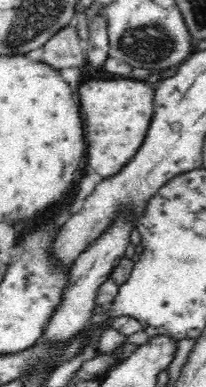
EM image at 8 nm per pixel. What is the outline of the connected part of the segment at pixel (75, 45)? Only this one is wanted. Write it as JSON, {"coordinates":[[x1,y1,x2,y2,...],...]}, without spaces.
{"coordinates":[[75,24,63,28,47,41,42,60,55,69,81,65,85,61,84,49,81,49,79,39,67,39,71,35,75,35]]}

